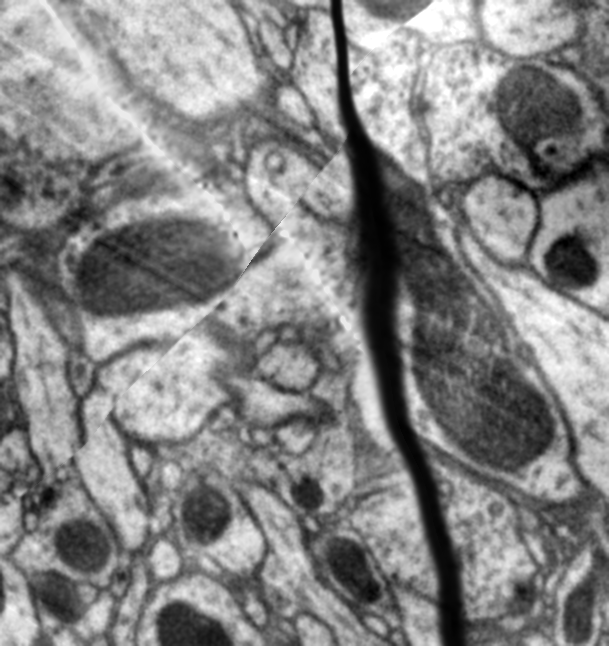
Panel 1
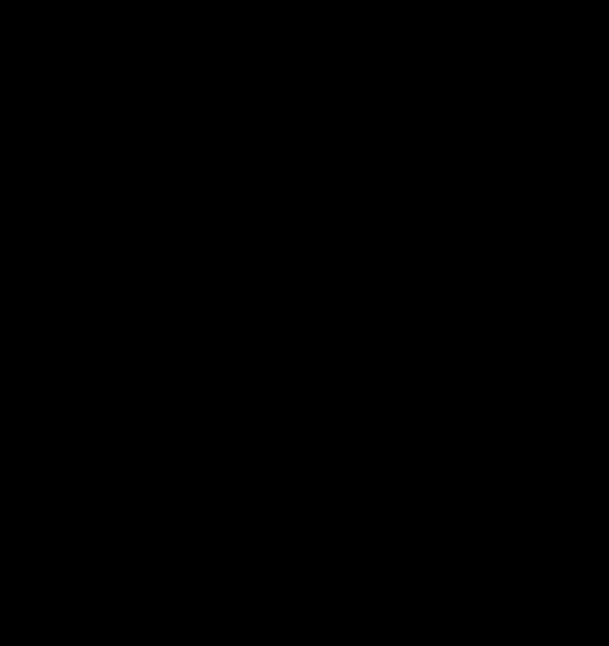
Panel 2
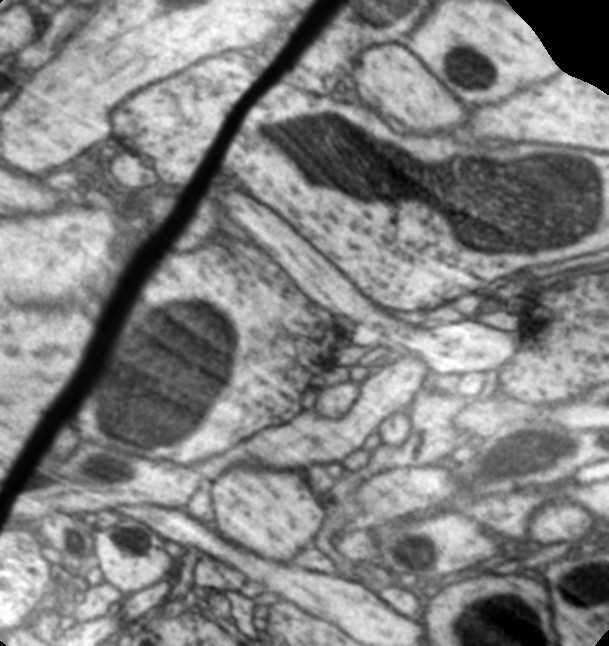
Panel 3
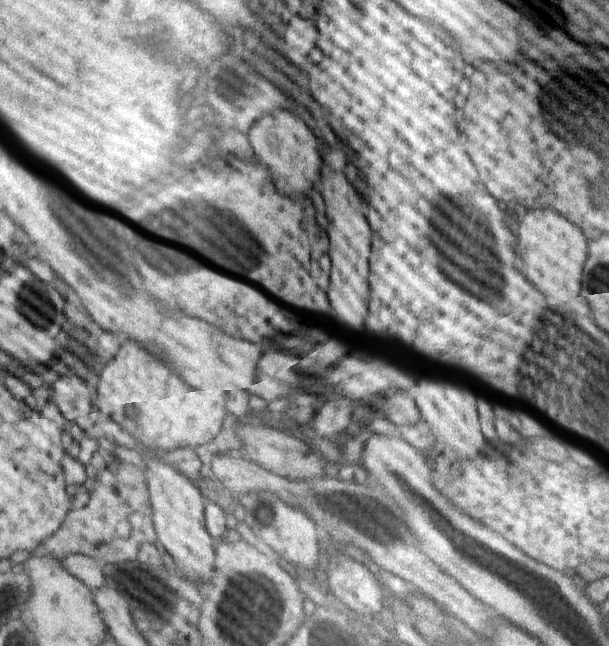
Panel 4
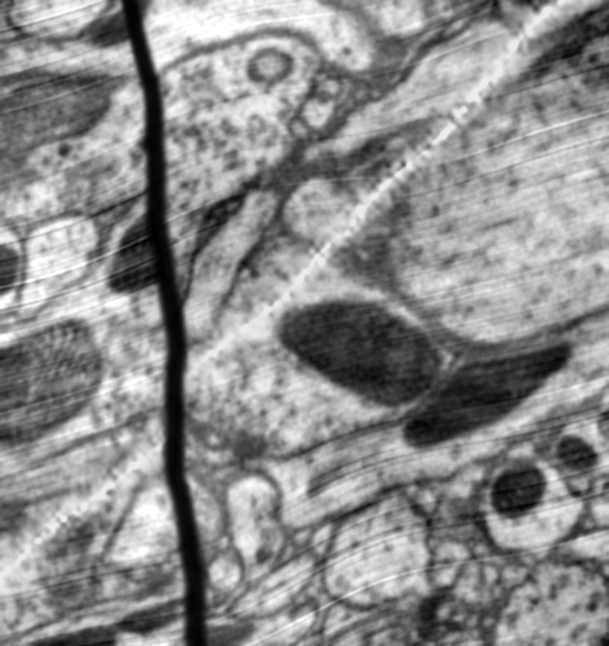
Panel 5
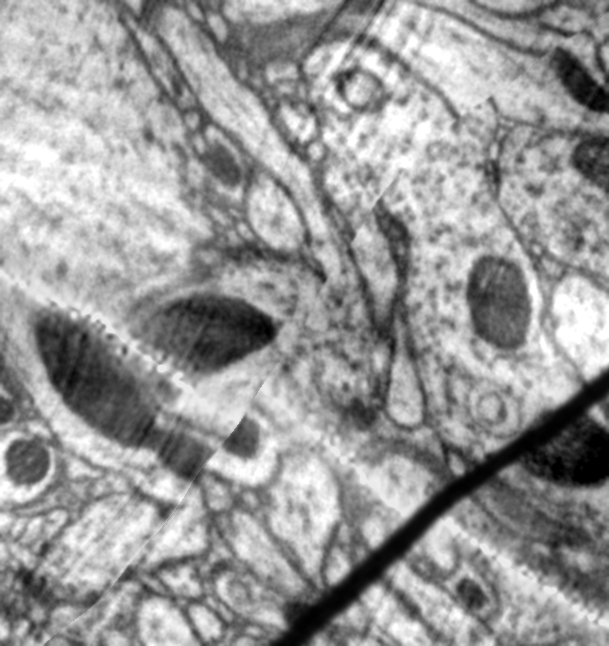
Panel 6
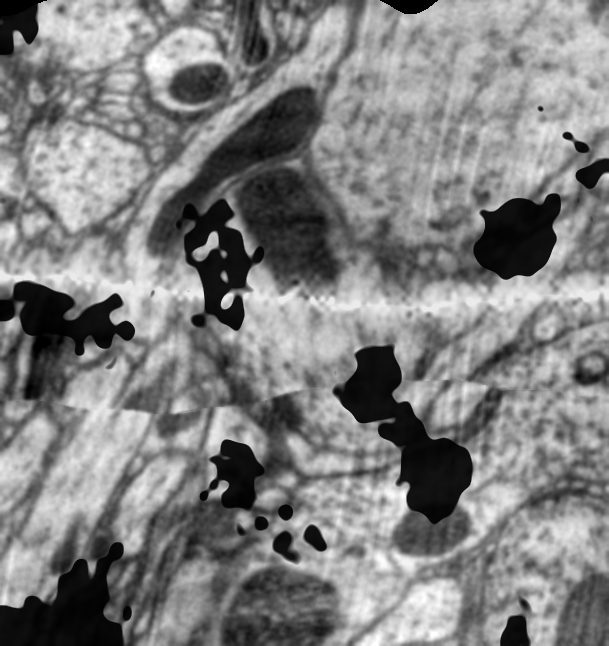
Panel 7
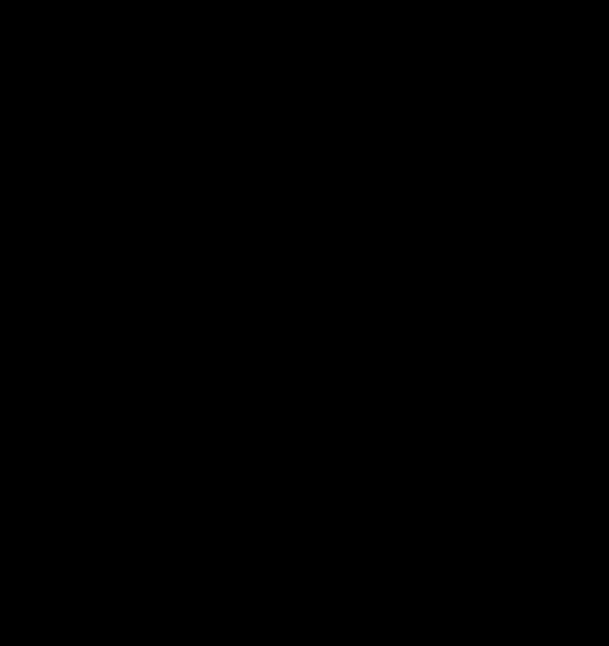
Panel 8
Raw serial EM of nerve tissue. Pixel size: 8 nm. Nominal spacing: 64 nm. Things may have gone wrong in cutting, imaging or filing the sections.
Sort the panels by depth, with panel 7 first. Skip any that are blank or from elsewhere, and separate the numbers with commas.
7, 6, 5, 4, 3, 1

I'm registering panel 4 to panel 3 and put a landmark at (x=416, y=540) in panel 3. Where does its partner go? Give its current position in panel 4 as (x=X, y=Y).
(x=270, y=498)

